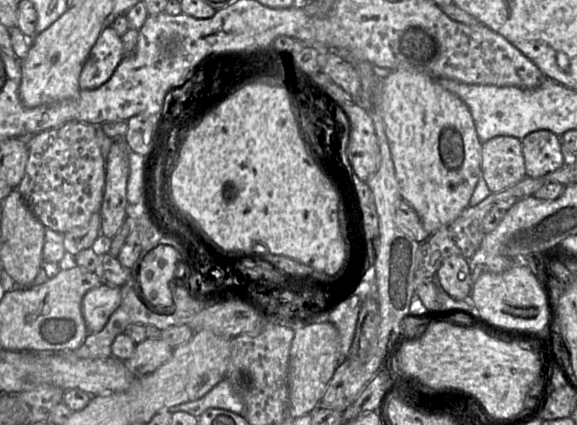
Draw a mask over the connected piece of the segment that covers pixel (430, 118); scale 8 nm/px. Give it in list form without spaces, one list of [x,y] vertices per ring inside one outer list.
[[[398,69],[391,71],[383,81],[382,117],[401,198],[413,207],[418,214],[423,227],[429,235],[431,235],[441,227],[454,221],[461,212],[468,207],[475,186],[481,177],[482,144],[479,142],[470,111],[458,96],[444,89],[433,77],[416,70]]]

